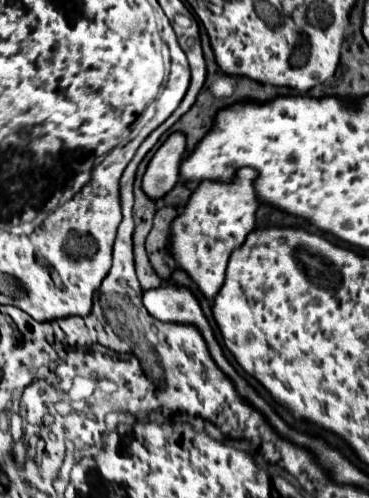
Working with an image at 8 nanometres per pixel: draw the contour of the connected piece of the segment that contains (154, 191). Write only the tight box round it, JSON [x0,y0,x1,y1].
[143,132,185,200]

